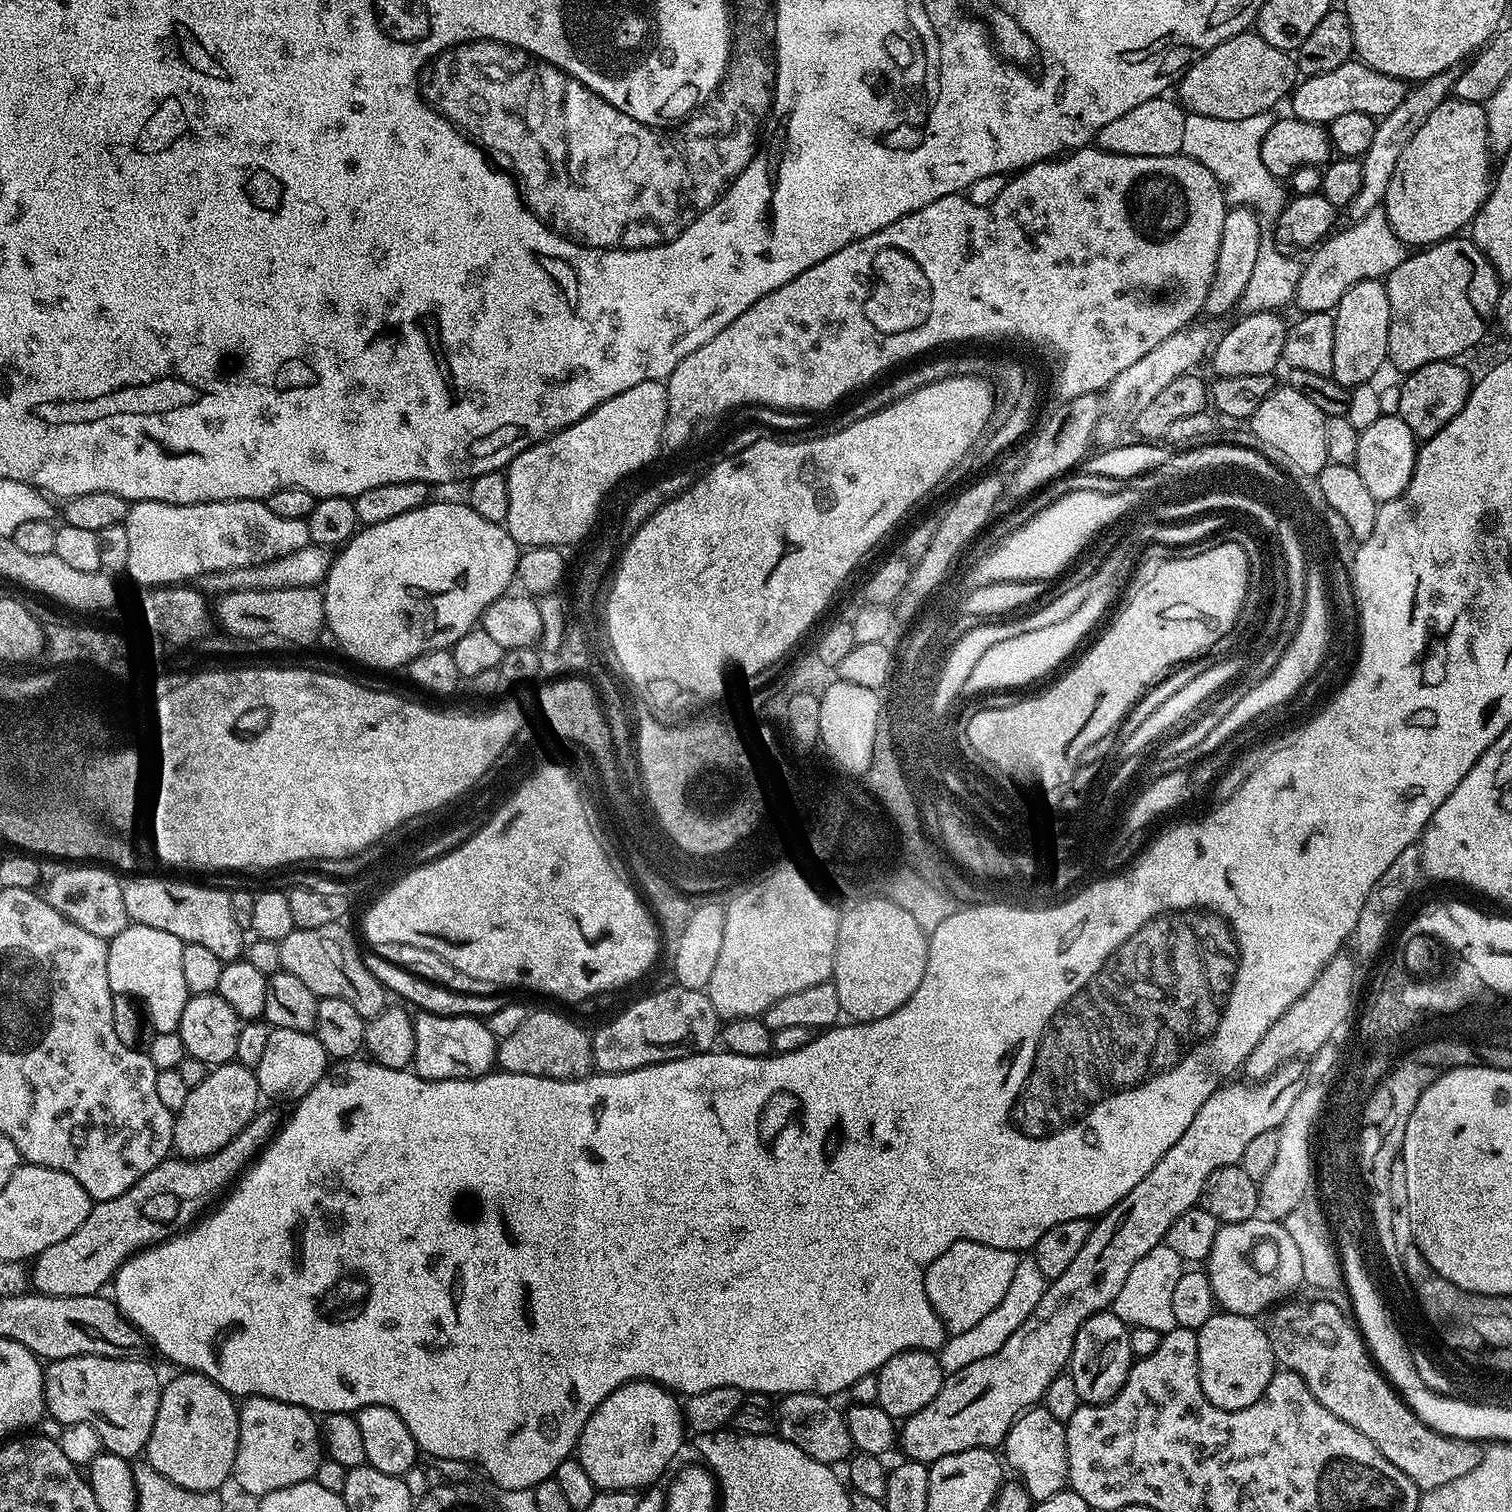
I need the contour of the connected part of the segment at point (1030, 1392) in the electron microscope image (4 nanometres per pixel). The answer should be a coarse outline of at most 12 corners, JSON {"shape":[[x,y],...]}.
{"shape":[[1296,1066],[1202,1102],[1093,1223],[1034,1314],[951,1373],[903,1455],[999,1449],[1069,1367],[1082,1322],[1293,1113]]}

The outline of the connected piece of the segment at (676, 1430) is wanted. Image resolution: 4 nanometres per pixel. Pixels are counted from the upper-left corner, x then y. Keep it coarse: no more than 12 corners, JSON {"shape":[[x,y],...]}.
{"shape":[[632,1380],[578,1459],[597,1490],[644,1490],[679,1454],[681,1401]]}

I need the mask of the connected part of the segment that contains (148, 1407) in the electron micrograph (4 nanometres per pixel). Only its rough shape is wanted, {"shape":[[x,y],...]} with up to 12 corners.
{"shape":[[75,1356],[44,1368],[60,1426],[103,1451],[148,1447],[162,1379],[144,1358]]}

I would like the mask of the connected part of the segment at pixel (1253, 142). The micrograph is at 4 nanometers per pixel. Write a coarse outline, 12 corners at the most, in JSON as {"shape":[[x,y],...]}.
{"shape":[[1188,114],[1181,153],[1229,205],[1275,222],[1286,203],[1262,163],[1277,117]]}

